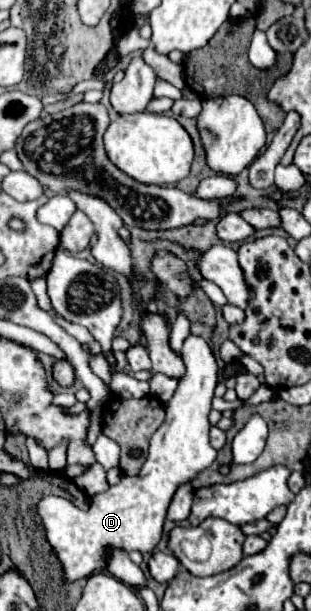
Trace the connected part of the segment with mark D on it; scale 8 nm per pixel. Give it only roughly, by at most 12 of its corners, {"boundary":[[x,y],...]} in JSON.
{"boundary":[[185,340],[187,374],[141,472],[87,510],[43,496],[37,514],[65,582],[107,552],[153,552],[177,488],[215,460],[217,364]]}

